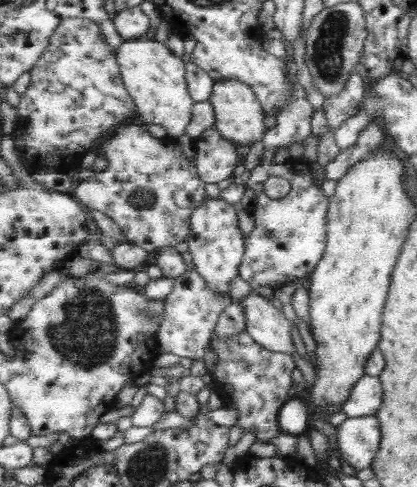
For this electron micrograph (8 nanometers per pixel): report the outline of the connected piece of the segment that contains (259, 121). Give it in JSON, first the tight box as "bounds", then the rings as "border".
{"bounds":[211,79,269,145],"border":[[[223,79],[217,82],[215,93],[211,96],[211,102],[215,104],[217,112],[216,128],[227,139],[238,145],[255,145],[263,141],[269,127],[267,127],[266,109],[262,100],[259,99],[258,92],[249,83],[243,83],[239,79]]]}

